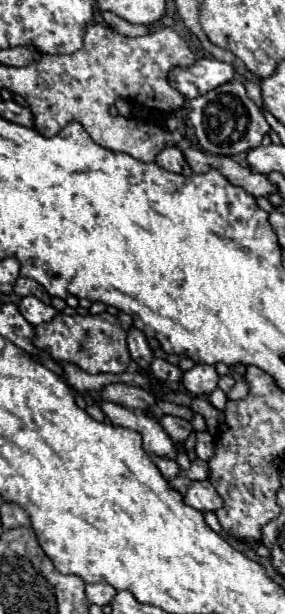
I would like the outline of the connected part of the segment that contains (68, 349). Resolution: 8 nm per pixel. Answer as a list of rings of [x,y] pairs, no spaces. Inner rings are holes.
[[[58,313],[52,323],[42,323],[36,327],[36,345],[46,349],[52,359],[78,365],[86,373],[122,373],[130,365],[130,353],[126,345],[126,331],[120,327],[118,317],[110,313],[100,313],[92,317],[64,315]],[[124,341],[124,345],[122,345]]]

